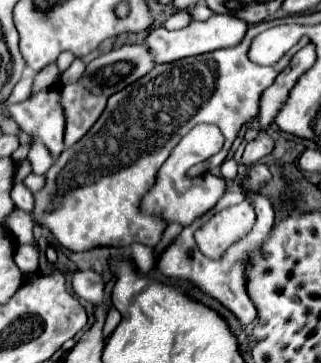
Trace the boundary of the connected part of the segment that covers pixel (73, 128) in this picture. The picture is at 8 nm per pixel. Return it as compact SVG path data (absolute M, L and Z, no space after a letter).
M66 84L62 88L62 106L66 112L66 148L74 146L100 118L106 108L106 96L96 96L82 84Z

